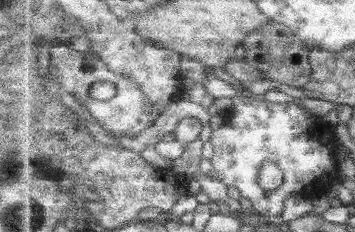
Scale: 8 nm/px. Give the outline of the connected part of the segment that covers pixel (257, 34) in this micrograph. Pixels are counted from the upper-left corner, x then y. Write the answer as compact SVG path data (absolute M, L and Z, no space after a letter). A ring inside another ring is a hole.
M274 21L268 23L263 28L252 32L245 39L243 46L246 49L245 60L260 68L264 72L265 78L273 80L279 85L288 84L302 90L312 81L313 68L310 60L312 50L287 25Z

